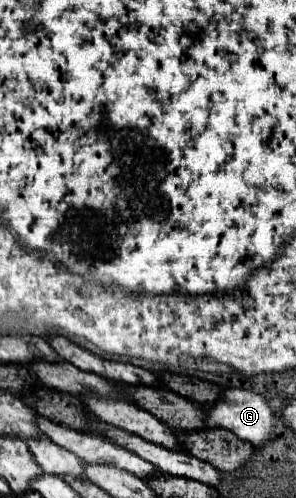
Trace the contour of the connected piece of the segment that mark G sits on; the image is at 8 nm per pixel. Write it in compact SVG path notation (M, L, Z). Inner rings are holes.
M230 388L230 390L224 390L222 400L218 400L208 410L208 422L206 424L210 428L214 428L214 426L226 428L226 430L234 432L238 438L242 438L254 446L262 446L262 444L274 440L274 420L276 420L276 416L274 416L274 412L272 412L272 408L264 396L248 392L248 390Z

